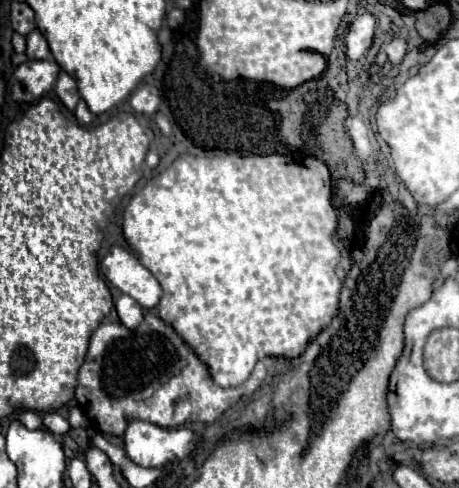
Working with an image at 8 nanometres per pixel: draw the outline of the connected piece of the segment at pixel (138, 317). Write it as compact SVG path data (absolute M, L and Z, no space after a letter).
M122 294L122 296L118 298L118 302L116 302L116 312L118 312L120 322L122 322L124 326L128 326L128 328L136 328L136 326L142 322L142 316L144 316L142 306L140 306L134 298L130 298L130 296L126 296L126 294Z

